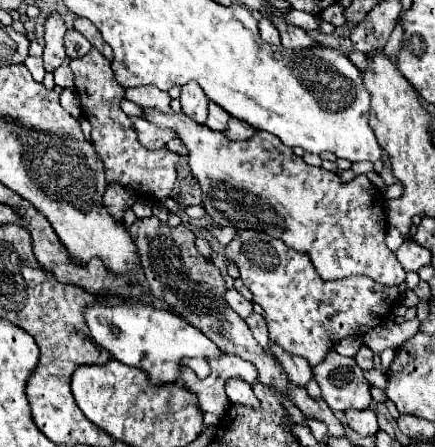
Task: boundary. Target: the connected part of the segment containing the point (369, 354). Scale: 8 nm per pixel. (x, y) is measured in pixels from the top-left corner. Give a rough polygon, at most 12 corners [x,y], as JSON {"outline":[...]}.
{"outline":[[362,345],[356,363],[362,369],[372,369],[374,351]]}

